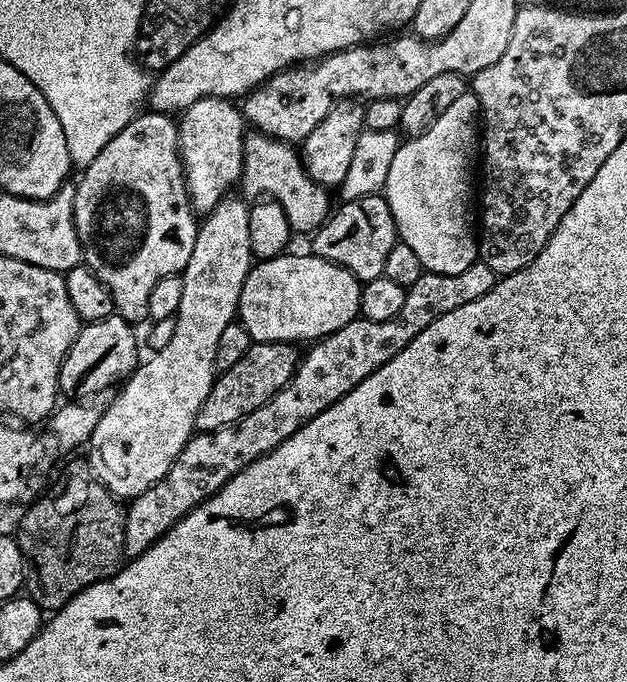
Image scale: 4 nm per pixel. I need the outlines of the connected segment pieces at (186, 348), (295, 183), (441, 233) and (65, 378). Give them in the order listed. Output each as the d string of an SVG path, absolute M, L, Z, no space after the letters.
M232 199L220 200L218 206L214 206L214 210L203 217L202 223L196 229L194 250L190 253L190 262L182 273L182 302L178 302L176 325L170 342L155 349L151 353L152 357L145 364L143 361L123 381L119 389L121 392L117 391L113 395L111 404L102 414L102 418L98 418L98 426L94 426L94 434L86 445L86 464L91 475L105 484L109 492L117 498L131 498L142 494L142 490L154 486L154 482L162 479L166 470L174 466L178 454L182 454L186 442L194 434L198 406L206 402L206 394L210 394L212 381L218 375L214 366L218 337L225 326L230 326L237 319L236 307L242 294L242 282L246 282L246 274L254 263L250 250L249 205Z
M253 131L244 137L244 170L242 173L242 188L252 195L252 198L276 200L282 210L286 210L286 218L290 222L293 233L311 234L328 219L328 196L323 184L315 184L304 171L302 156L296 152L291 143L274 140L263 132Z
M465 90L462 98L458 98L420 136L413 136L401 143L400 149L394 154L394 162L390 162L390 174L386 174L386 182L382 189L384 201L390 206L390 214L394 214L396 223L396 234L399 243L410 246L414 254L418 254L418 262L422 262L425 272L437 272L438 274L462 274L470 265L478 260L478 232L472 229L472 167L477 167L478 153L482 148L482 117L480 114L480 103L478 98L470 90Z
M119 314L84 324L60 367L61 393L68 398L91 398L99 392L109 391L113 387L111 384L119 385L138 364L136 336L132 328L133 325Z

